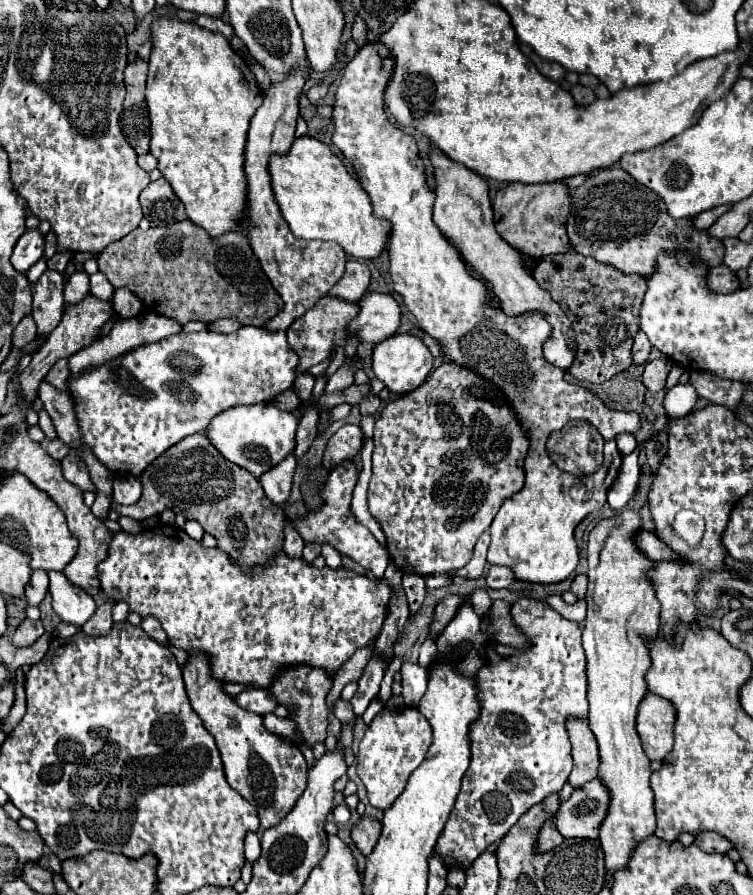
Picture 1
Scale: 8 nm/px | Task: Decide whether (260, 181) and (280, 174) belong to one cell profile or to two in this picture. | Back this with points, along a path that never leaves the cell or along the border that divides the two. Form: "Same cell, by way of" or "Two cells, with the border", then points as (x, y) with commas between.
Two cells, with the border (296, 138), (288, 154), (284, 156), (274, 155), (269, 164), (271, 186), (275, 200), (281, 209), (283, 218), (285, 218), (291, 229)

